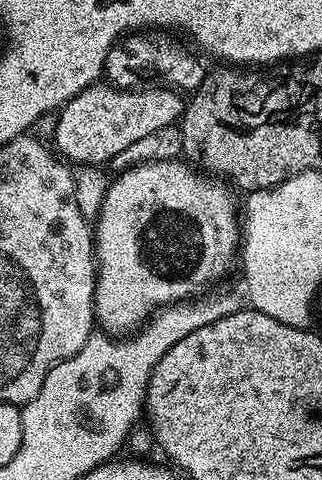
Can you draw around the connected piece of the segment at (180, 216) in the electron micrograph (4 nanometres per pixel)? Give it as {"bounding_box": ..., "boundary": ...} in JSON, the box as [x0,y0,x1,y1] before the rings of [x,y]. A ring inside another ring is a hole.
{"bounding_box":[94,159,242,336],"boundary":[[[164,159],[148,162],[144,165],[131,166],[127,170],[119,171],[115,177],[109,181],[106,200],[102,200],[100,214],[94,223],[94,245],[96,247],[95,321],[101,331],[113,336],[128,336],[145,325],[157,310],[163,310],[164,307],[172,306],[176,302],[191,300],[203,295],[207,291],[204,290],[207,286],[214,285],[231,268],[232,262],[234,266],[238,258],[238,247],[242,242],[242,222],[238,217],[238,202],[236,206],[235,198],[237,195],[234,193],[233,187],[219,177],[209,176],[197,170],[187,161]]]}

